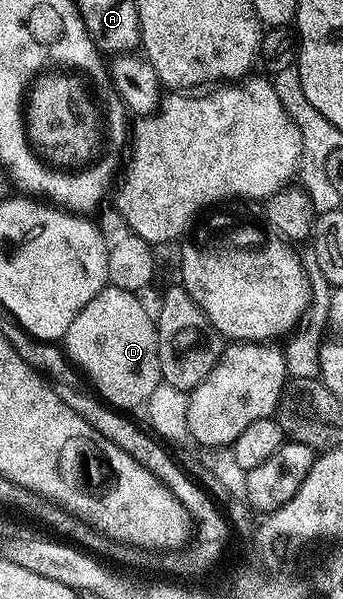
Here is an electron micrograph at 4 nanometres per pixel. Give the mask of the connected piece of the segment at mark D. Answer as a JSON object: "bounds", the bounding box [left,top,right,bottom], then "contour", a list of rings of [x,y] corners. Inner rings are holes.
{"bounds":[62,284,162,412],"contour":[[[108,284],[80,310],[62,339],[66,356],[90,378],[95,393],[122,412],[145,407],[162,382],[157,323],[139,298],[131,290]]]}

